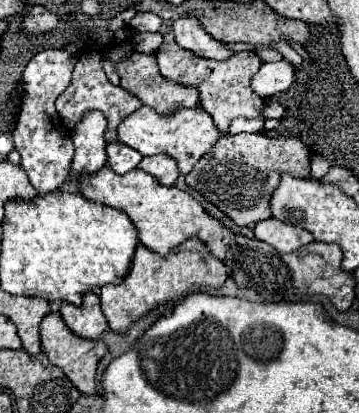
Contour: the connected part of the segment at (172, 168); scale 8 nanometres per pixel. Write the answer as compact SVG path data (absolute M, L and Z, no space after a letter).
M158 154L158 156L148 156L138 164L140 170L152 172L152 176L162 184L162 186L172 186L174 180L178 178L178 168L176 162L170 156Z

